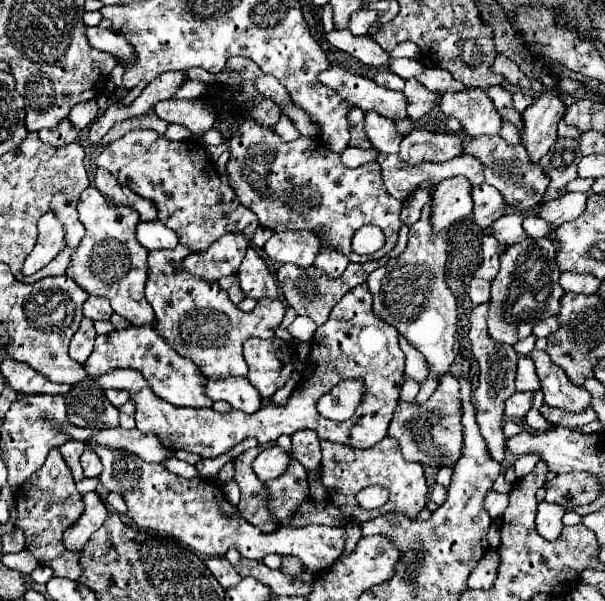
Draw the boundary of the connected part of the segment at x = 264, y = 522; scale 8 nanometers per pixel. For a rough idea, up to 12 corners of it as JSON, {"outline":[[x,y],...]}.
{"outline":[[262,448],[234,458],[234,480],[242,488],[238,512],[260,530],[278,524],[268,514],[264,482],[252,470]]}

